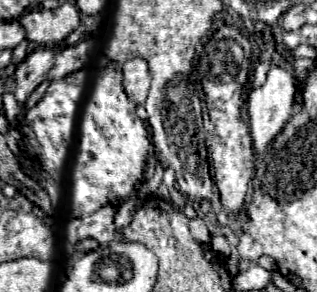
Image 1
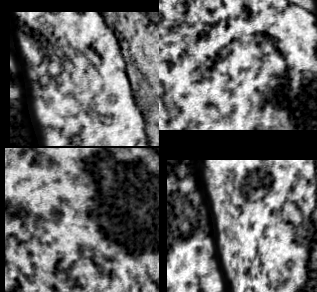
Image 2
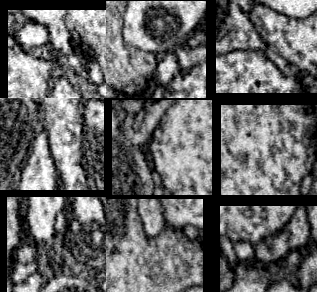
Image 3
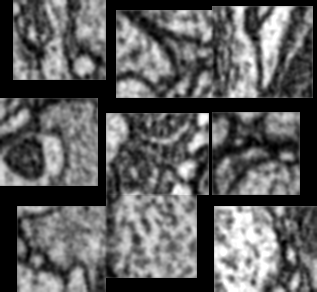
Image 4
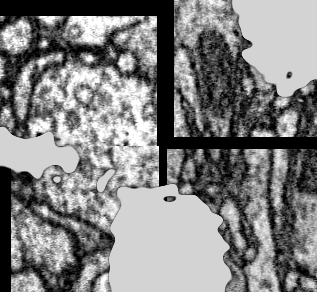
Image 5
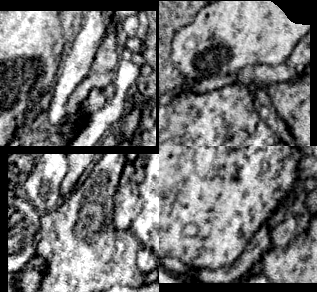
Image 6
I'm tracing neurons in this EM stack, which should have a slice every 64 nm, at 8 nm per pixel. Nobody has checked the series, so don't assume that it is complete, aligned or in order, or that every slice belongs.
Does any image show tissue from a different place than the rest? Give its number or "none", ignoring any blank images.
2

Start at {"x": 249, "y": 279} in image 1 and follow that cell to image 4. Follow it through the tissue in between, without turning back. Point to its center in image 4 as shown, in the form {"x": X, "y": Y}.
{"x": 85, "y": 66}

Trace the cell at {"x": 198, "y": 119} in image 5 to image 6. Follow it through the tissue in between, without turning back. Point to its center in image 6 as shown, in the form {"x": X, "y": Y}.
{"x": 127, "y": 204}

